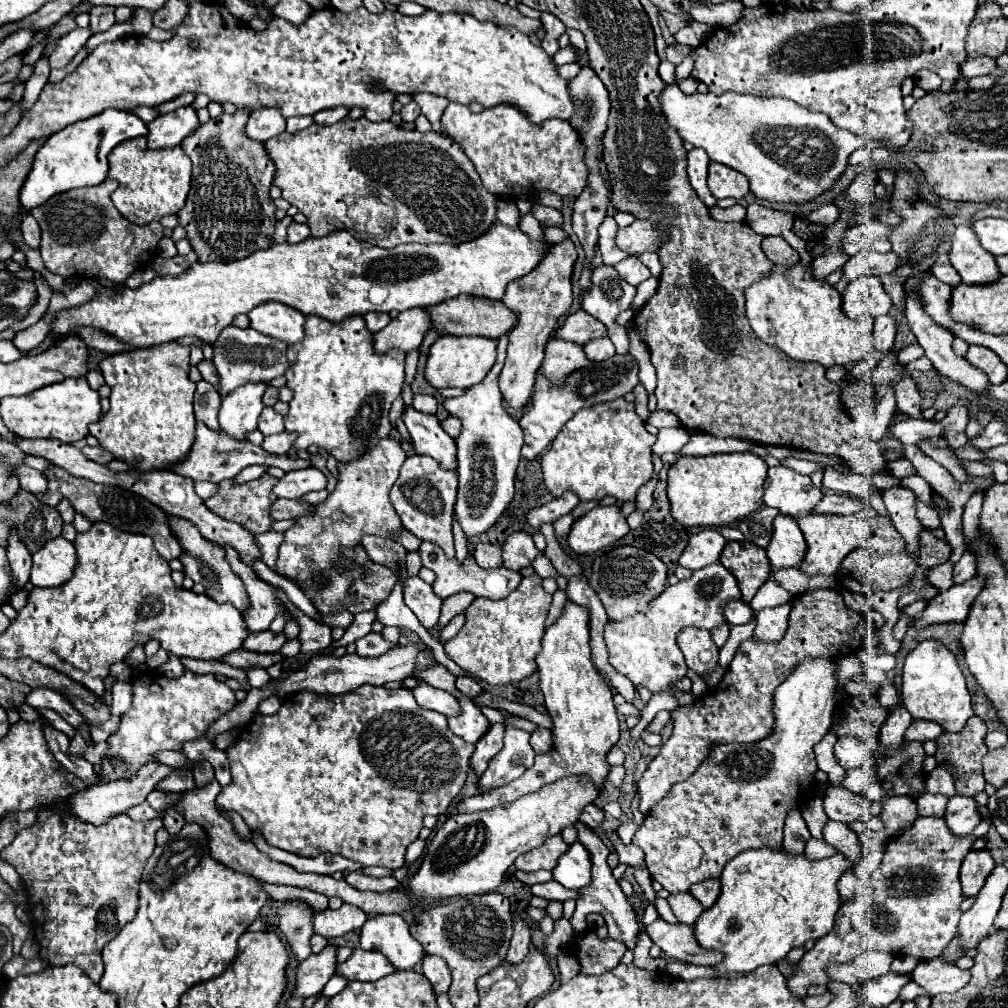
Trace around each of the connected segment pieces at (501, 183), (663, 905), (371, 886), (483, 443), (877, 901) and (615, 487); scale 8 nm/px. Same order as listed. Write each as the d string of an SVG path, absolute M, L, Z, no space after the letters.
M450 102L442 114L442 134L450 136L454 142L460 144L462 152L472 160L476 166L484 188L502 200L518 200L522 196L536 196L538 192L550 190L558 196L578 196L586 186L588 170L582 164L584 146L578 138L578 132L566 124L566 120L546 120L546 124L530 124L518 108L510 108L508 104L498 104L494 108L486 108L480 114L468 110L458 102Z
M656 896L655 902L657 911L659 915L664 918L664 920L670 922L671 924L679 923L678 920L676 920L666 899Z
M360 870L346 874L344 880L352 888L362 890L362 892L390 892L390 890L394 890L398 886L398 882L396 882L394 876L388 876L388 878L372 878L372 876L364 876Z
M508 334L499 338L494 368L478 386L468 388L464 396L444 400L444 408L462 420L462 432L456 438L460 480L456 516L466 536L480 536L490 530L514 498L514 476L524 436L518 420L508 416L498 388L498 374L504 366L508 342Z
M918 818L912 828L892 838L880 862L882 866L862 888L856 890L854 898L842 902L832 932L826 938L816 940L796 964L786 982L788 990L794 996L804 998L810 986L830 982L830 964L852 962L868 950L908 954L914 958L940 956L942 948L946 948L946 944L954 938L962 916L960 904L964 896L958 880L960 864L970 852L972 842L984 836L988 828L988 822L980 822L970 836L958 838L948 830L942 818Z
M616 398L610 404L582 408L564 424L550 450L540 458L546 488L554 498L572 490L580 502L598 502L604 496L614 496L620 504L634 502L638 490L654 476L654 442L656 436L644 428L642 418L634 410L634 402Z

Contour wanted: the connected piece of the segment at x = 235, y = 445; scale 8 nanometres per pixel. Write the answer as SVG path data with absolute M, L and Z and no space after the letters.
M198 422L198 424L196 424L196 442L194 442L194 446L192 446L192 450L190 450L190 456L186 456L186 458L182 460L182 464L178 462L178 464L174 466L174 472L182 474L182 476L186 476L186 478L192 478L192 480L208 480L208 482L216 482L216 484L218 484L218 482L222 482L222 480L234 478L242 468L246 468L246 466L250 466L250 464L278 466L278 468L282 468L284 472L310 466L306 460L300 460L300 458L298 458L298 460L290 460L286 454L282 454L282 456L270 454L270 452L266 452L264 448L254 446L254 444L247 440L234 440L234 438L226 436L222 430L216 432L216 430L206 428L206 424Z

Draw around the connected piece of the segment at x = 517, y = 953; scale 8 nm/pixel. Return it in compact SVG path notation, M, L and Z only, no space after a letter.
M514 918L514 936L510 940L510 948L504 962L518 964L528 952L530 952L530 928L520 918Z

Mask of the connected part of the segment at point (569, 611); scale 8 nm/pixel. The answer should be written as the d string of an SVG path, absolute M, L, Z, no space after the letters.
M566 602L562 616L544 632L542 652L536 658L540 690L544 692L544 704L552 718L552 750L536 756L534 766L530 766L512 784L458 802L458 812L476 812L502 806L566 776L588 776L598 788L604 788L604 780L610 772L606 756L620 738L620 724L612 704L612 692L590 662L588 640L588 610Z

